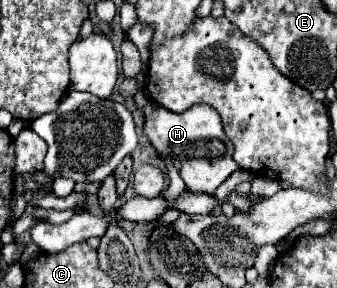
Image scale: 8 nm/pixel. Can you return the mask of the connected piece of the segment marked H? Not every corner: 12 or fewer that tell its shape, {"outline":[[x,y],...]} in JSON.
{"outline":[[147,102],[143,132],[191,192],[239,166],[221,118]]}

